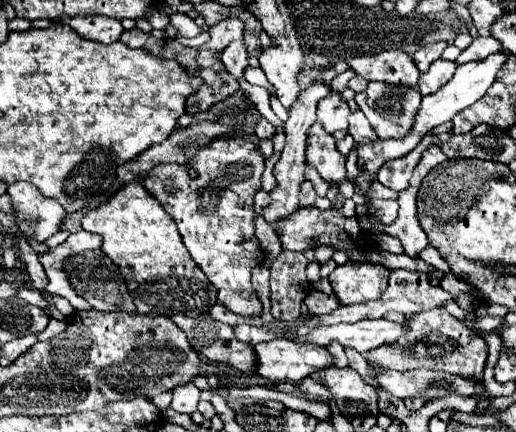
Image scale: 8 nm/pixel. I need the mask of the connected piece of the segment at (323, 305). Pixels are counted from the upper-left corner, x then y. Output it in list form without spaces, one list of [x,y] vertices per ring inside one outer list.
[[[311,287],[309,295],[305,297],[305,305],[309,307],[311,315],[323,315],[323,313],[337,309],[339,301],[337,301],[335,295],[325,295],[321,291],[313,291],[313,287]]]

